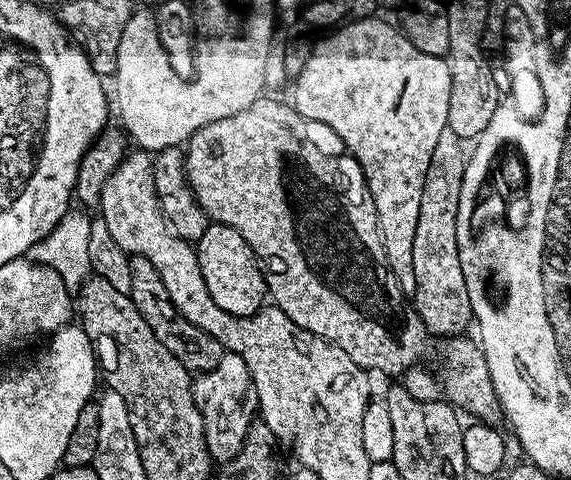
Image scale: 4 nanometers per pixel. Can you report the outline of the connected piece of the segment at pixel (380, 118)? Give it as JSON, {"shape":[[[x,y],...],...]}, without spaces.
{"shape":[[[370,18],[360,20],[346,28],[340,28],[337,32],[330,32],[324,38],[318,39],[313,44],[313,52],[307,58],[301,73],[295,77],[297,84],[293,88],[291,103],[297,109],[302,121],[314,120],[317,124],[326,124],[339,139],[345,143],[344,151],[354,156],[365,175],[365,181],[369,187],[371,198],[375,202],[377,211],[377,227],[381,229],[381,240],[385,243],[385,257],[395,274],[397,281],[401,283],[401,290],[406,294],[412,294],[415,290],[415,274],[413,273],[413,251],[415,250],[415,226],[419,226],[419,202],[423,202],[423,182],[427,178],[427,166],[431,166],[431,154],[435,151],[435,145],[439,143],[439,134],[443,134],[446,128],[448,103],[451,95],[451,70],[446,57],[435,54],[423,54],[423,50],[416,48],[400,27],[392,28],[385,20]]]}

